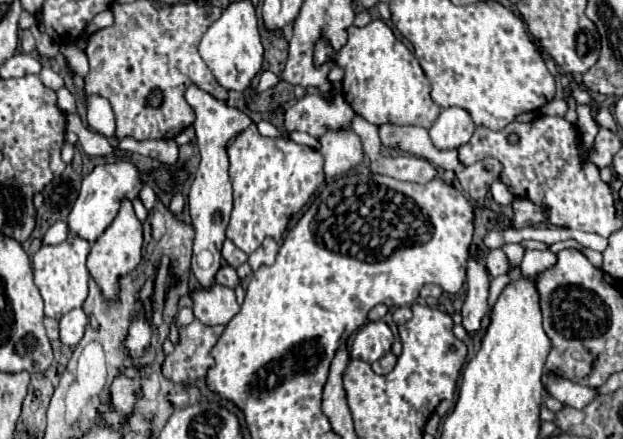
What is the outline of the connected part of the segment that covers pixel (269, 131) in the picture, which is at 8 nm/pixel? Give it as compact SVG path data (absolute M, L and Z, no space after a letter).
M262 120L256 124L259 133L262 136L275 138L275 137L287 137L287 134L282 134L275 126L270 122Z

